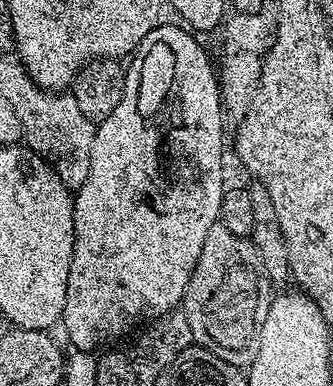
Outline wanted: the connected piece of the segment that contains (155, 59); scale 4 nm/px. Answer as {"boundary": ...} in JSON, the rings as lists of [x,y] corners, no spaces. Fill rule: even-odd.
{"boundary":[[[161,23],[142,39],[136,52],[131,54],[124,78],[126,87],[122,91],[122,100],[118,107],[114,107],[105,121],[96,125],[94,147],[90,151],[90,175],[86,175],[86,183],[75,190],[72,206],[74,207],[74,255],[70,259],[70,275],[66,283],[66,303],[62,326],[64,333],[73,350],[91,353],[111,346],[123,333],[132,329],[132,321],[143,326],[151,323],[157,317],[164,317],[173,312],[183,302],[184,292],[190,283],[190,275],[198,263],[198,255],[202,255],[202,243],[210,227],[214,227],[220,220],[222,195],[226,188],[224,182],[224,125],[226,114],[224,104],[220,101],[220,83],[214,61],[208,58],[208,53],[191,37],[193,34],[187,28],[179,29],[176,25]]]}

